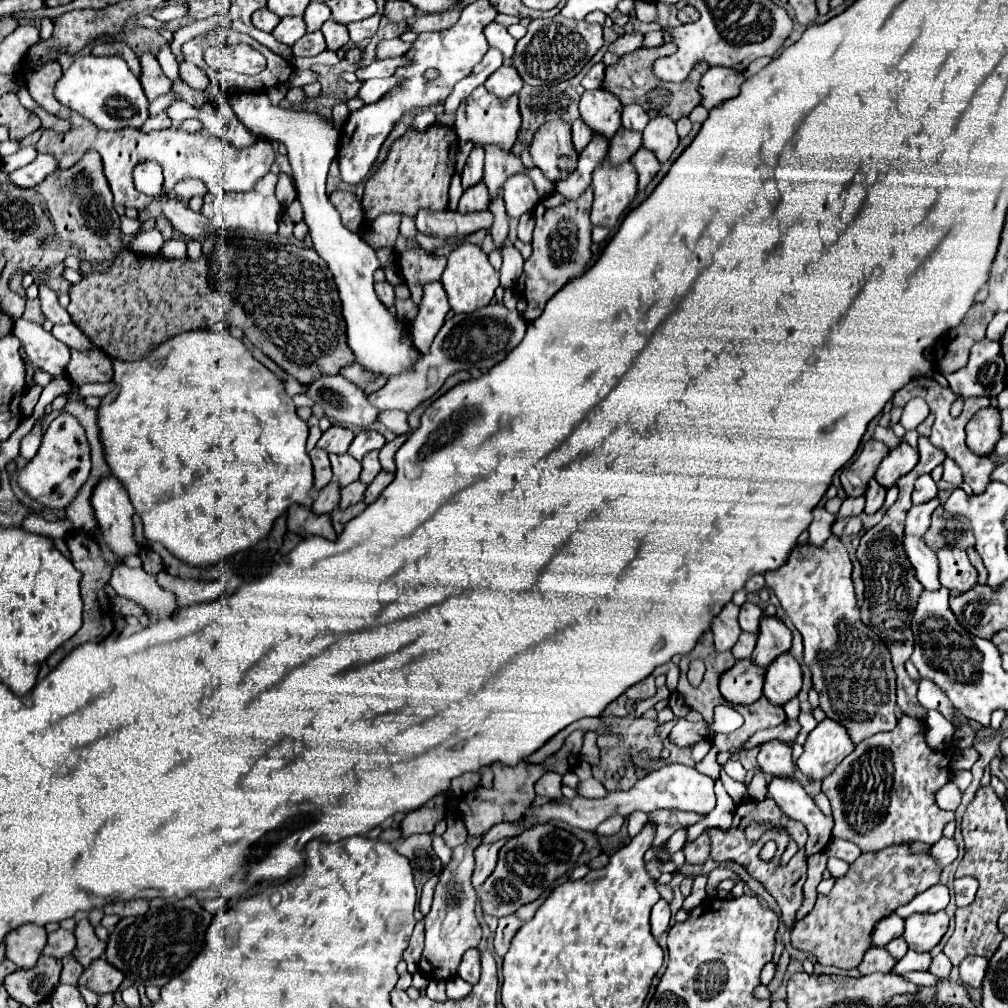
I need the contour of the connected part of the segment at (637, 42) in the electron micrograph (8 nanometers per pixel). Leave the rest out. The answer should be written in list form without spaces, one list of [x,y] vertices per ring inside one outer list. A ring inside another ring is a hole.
[[[626,32],[626,34],[622,34],[616,42],[612,42],[612,44],[608,46],[608,50],[614,52],[614,54],[624,56],[624,54],[636,50],[638,46],[642,46],[642,38],[644,38],[644,34],[640,34],[640,32]]]

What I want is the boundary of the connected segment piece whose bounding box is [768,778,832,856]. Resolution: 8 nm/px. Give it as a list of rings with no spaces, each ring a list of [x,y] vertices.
[[[772,778],[768,782],[768,796],[778,804],[782,812],[806,826],[806,856],[824,852],[830,842],[832,818],[820,812],[816,802],[804,792],[802,784],[796,778]]]

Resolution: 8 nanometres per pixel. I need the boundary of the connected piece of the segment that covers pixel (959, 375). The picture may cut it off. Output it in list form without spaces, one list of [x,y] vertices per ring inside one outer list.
[[[988,338],[976,342],[970,350],[968,364],[952,374],[946,374],[946,380],[956,392],[956,402],[960,404],[970,396],[998,396],[1006,388],[1006,364],[1000,344]]]

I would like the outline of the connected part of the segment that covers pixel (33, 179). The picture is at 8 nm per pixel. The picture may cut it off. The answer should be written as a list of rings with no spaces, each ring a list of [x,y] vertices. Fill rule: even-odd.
[[[38,154],[30,164],[26,164],[24,168],[18,168],[10,174],[12,182],[16,186],[22,188],[34,188],[36,184],[40,184],[48,174],[52,174],[54,170],[58,170],[56,164],[56,156],[52,154]]]

